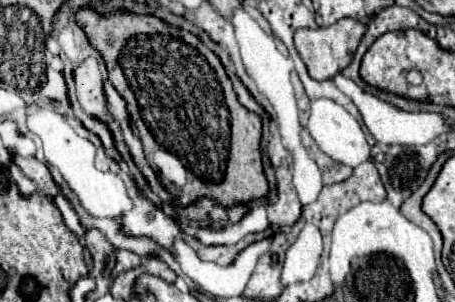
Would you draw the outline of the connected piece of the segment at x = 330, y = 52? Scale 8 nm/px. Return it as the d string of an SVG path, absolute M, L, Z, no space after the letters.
M346 17L330 27L298 29L294 35L294 45L296 45L302 61L306 63L310 77L316 81L324 81L324 79L332 79L334 75L338 75L342 69L346 69L352 63L354 51L358 49L358 43L360 43L364 31L366 31L364 23Z

